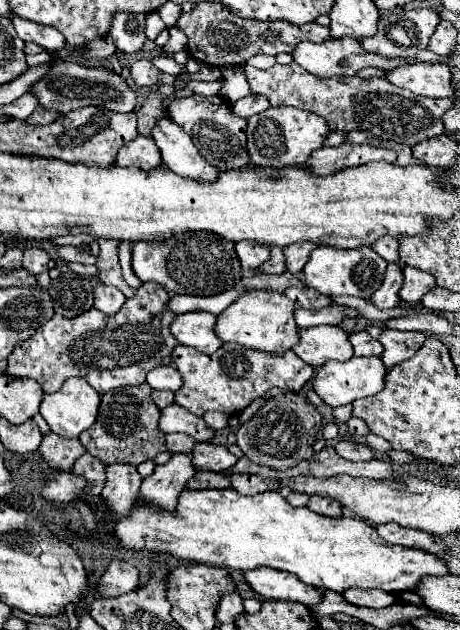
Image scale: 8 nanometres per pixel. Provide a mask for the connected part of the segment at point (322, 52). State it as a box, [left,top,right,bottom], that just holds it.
[293,37,417,77]

